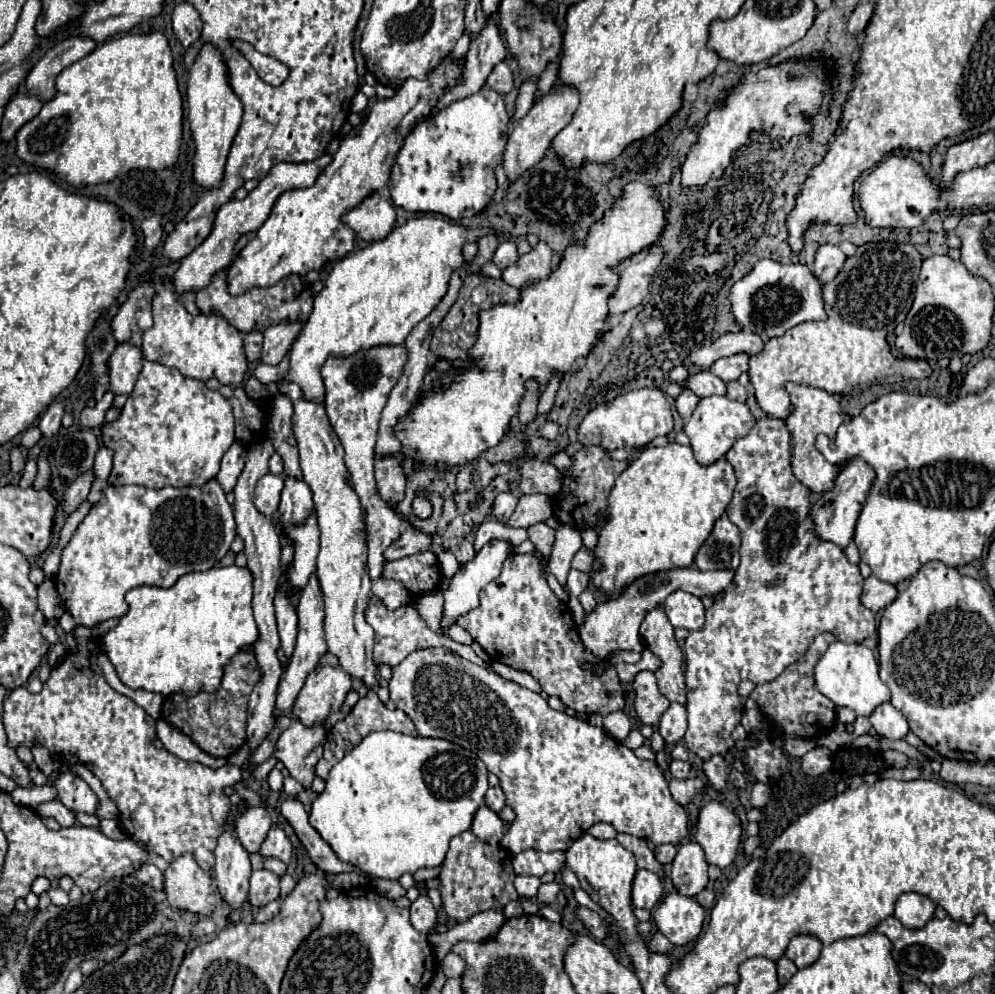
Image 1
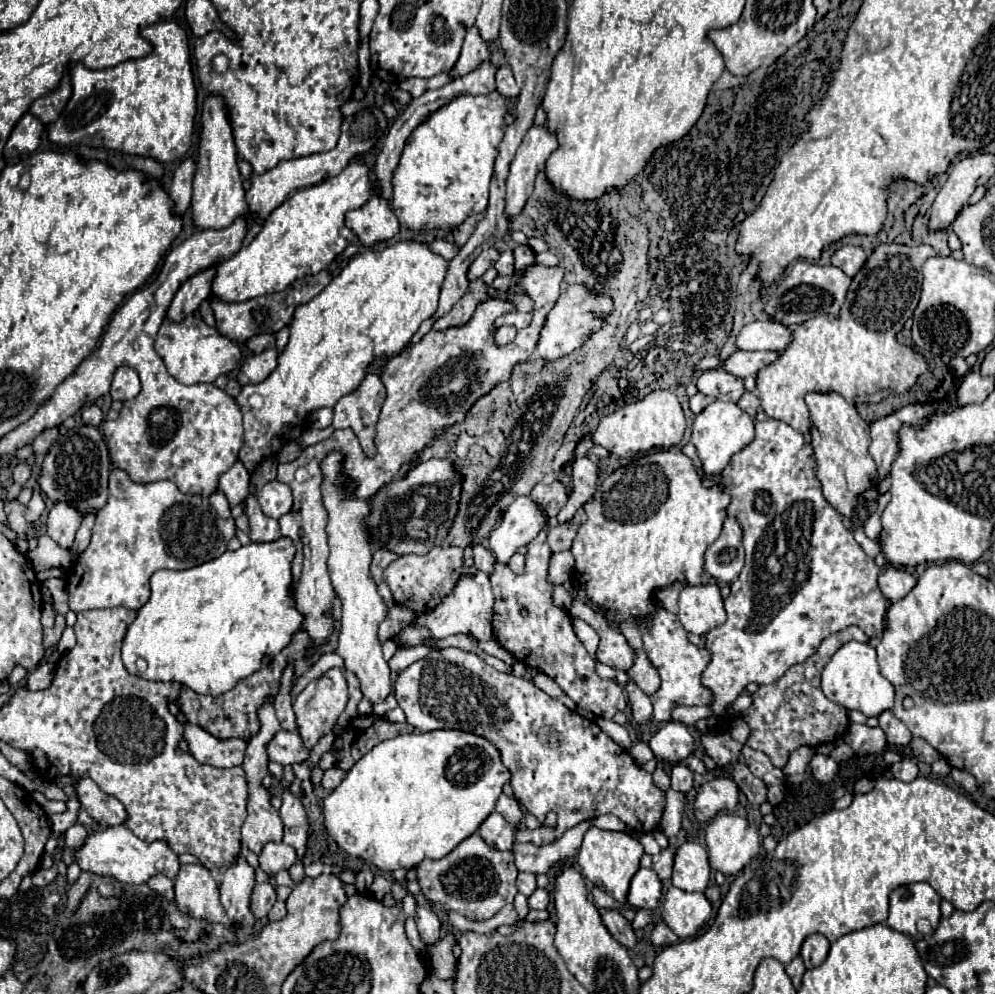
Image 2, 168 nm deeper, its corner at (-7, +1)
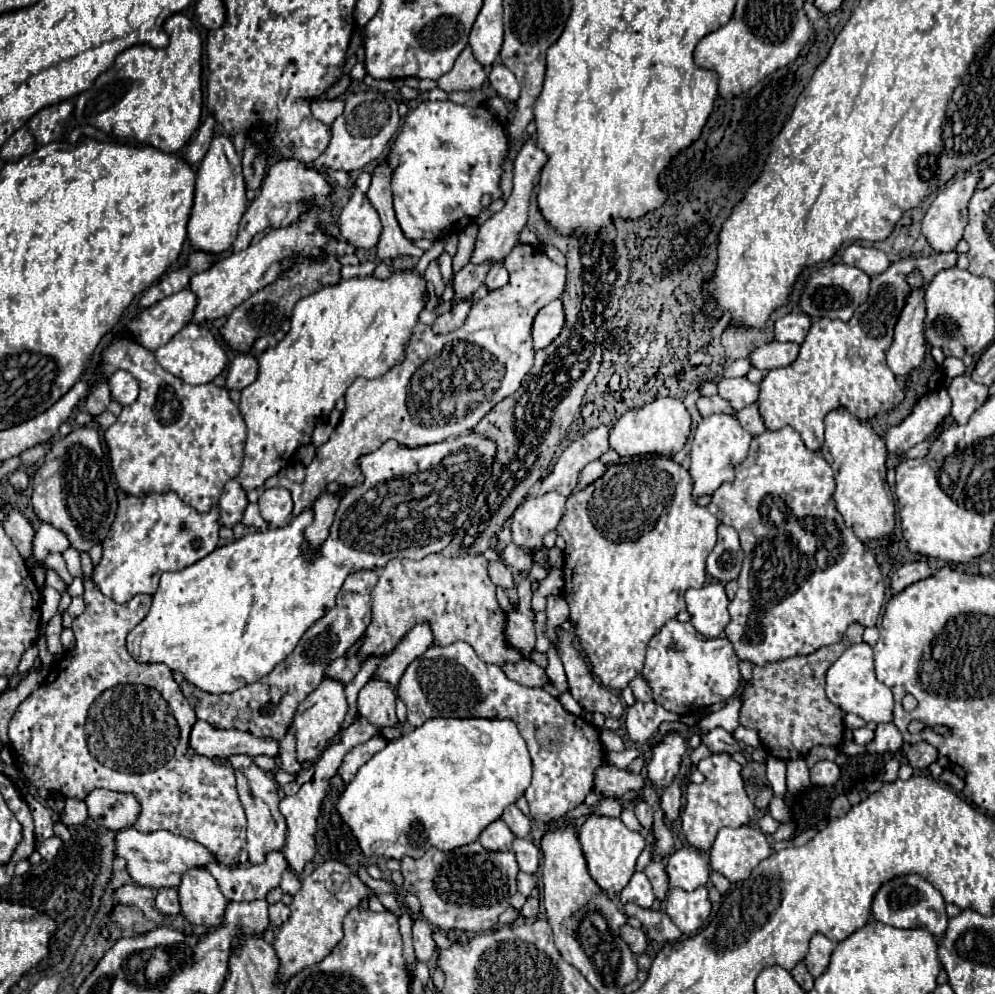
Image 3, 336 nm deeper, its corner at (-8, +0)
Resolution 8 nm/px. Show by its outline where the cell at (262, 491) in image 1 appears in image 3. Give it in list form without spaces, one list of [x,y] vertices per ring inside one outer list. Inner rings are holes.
[[[286,488],[264,490],[258,500],[258,506],[260,506],[262,518],[274,528],[286,526],[292,518],[292,498]]]

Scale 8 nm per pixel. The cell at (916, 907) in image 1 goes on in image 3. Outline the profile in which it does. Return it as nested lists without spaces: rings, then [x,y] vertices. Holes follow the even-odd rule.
[[[908,874],[908,876],[898,876],[892,878],[890,882],[882,884],[882,888],[874,896],[872,904],[872,916],[878,922],[884,922],[894,928],[928,928],[930,934],[942,936],[948,924],[948,916],[944,910],[944,898],[942,894],[922,876],[918,874]]]

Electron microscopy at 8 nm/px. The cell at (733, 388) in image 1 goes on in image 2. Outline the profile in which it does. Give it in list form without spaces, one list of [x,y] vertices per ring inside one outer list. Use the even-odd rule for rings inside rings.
[[[747,391],[747,393],[737,401],[737,405],[739,405],[747,415],[755,417],[755,413],[757,413],[757,409],[759,409],[759,399],[757,399],[755,393],[749,393],[749,391]]]

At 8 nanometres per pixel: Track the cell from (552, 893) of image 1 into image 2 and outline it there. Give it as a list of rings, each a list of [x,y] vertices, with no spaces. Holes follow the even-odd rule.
[[[537,889],[527,901],[529,901],[529,909],[547,909],[549,893],[545,889]]]

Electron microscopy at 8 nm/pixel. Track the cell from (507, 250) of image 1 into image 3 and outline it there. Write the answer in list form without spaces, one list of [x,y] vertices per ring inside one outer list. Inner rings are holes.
[[[494,262],[494,264],[492,264],[492,270],[490,270],[488,276],[486,276],[486,286],[488,286],[488,290],[496,290],[496,288],[504,286],[506,282],[508,282],[508,270],[504,268],[502,262]]]

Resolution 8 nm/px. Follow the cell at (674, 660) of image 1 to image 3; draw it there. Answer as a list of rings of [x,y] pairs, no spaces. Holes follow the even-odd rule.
[[[668,620],[662,630],[648,642],[642,676],[652,688],[652,698],[658,706],[674,714],[700,712],[716,702],[726,702],[740,688],[738,658],[728,638],[698,638],[690,622]]]

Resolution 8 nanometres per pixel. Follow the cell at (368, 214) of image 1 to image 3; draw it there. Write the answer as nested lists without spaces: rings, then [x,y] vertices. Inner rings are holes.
[[[362,172],[356,180],[354,196],[348,200],[348,204],[342,208],[338,216],[340,234],[354,248],[364,248],[364,250],[376,246],[382,234],[382,222],[378,218],[378,212],[366,196],[368,186],[370,186],[370,174]]]

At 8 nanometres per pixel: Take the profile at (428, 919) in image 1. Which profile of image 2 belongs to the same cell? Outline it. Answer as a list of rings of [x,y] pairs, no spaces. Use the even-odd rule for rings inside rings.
[[[417,905],[415,921],[417,921],[419,937],[425,945],[433,945],[435,941],[439,941],[441,923],[439,923],[439,917],[435,915],[435,911],[429,905]]]

